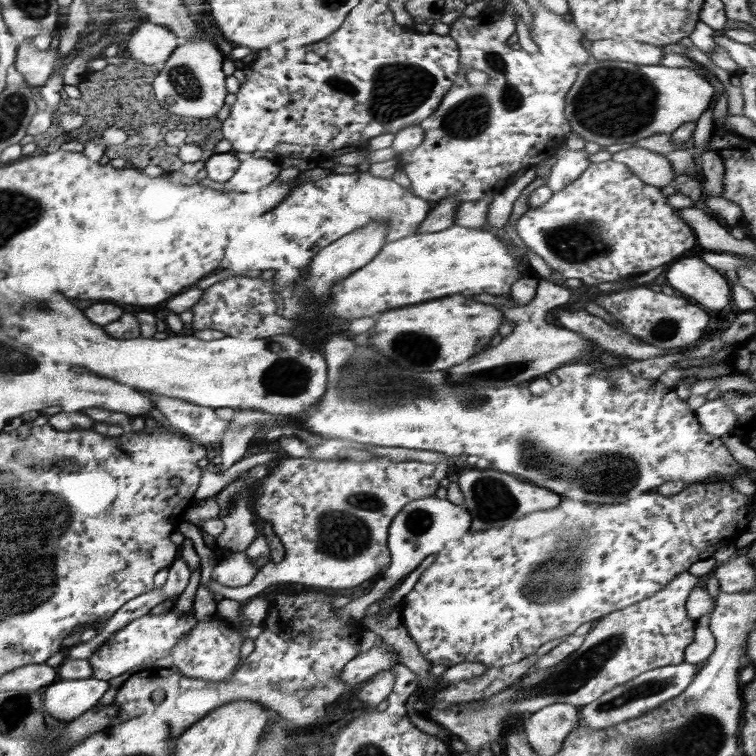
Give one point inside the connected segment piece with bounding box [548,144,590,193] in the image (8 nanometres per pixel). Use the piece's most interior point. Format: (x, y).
(570, 164)

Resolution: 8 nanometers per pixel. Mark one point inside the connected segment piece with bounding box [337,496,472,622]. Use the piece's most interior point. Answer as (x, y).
(423, 526)

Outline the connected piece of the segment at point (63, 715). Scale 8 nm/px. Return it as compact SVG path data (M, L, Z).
M94 677L56 680L43 694L46 712L60 721L71 721L98 704L109 688L108 681Z

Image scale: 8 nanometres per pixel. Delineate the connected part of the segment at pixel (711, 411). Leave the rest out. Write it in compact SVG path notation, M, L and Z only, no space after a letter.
M722 397L707 400L695 411L695 415L702 430L716 437L730 432L736 425L737 416Z

